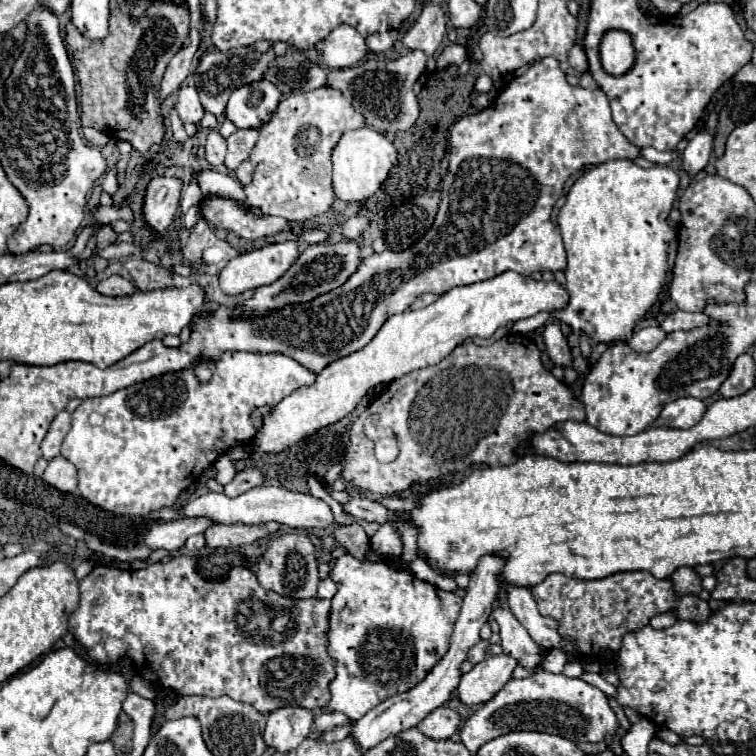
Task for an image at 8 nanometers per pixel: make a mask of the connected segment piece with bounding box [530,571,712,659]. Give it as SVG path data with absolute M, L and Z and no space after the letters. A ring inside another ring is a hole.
M626 571L596 581L576 581L566 575L552 573L530 591L538 603L538 611L542 615L554 617L560 623L562 635L574 633L580 659L596 659L606 649L618 651L626 631L634 631L634 627L646 625L650 617L660 615L662 611L670 611L670 607L678 607L678 619L690 619L696 623L706 621L712 613L708 603L704 599L700 601L698 595L684 595L682 599L674 599L670 581L654 579L648 571ZM576 583L582 583L582 595L574 595Z

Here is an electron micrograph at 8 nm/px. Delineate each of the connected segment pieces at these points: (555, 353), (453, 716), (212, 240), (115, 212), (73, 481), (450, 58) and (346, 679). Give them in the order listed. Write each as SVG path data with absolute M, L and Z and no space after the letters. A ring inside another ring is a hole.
M546 325L544 327L544 343L546 343L546 351L550 355L550 359L556 363L556 365L562 365L562 367L572 367L572 353L570 353L570 347L564 339L564 335L560 333L560 327L558 325Z
M438 707L432 713L428 713L418 725L416 729L430 737L430 739L448 739L458 731L460 725L460 715L448 707Z
M201 218L190 230L186 245L182 247L182 255L196 271L218 275L226 263L238 255L238 251L232 249L226 241L220 241L206 220ZM214 251L222 251L222 255L216 253L214 257Z
M100 207L98 213L94 215L98 223L106 225L114 219L124 219L124 221L130 221L132 219L132 211L130 209L116 209L116 207Z
M54 457L48 463L48 469L44 471L42 479L62 493L76 493L76 487L78 487L76 467L64 457Z
M448 45L436 57L436 69L446 69L450 65L460 65L466 59L466 49L462 45Z
M344 555L336 561L332 579L338 585L338 593L332 597L326 649L328 655L336 661L336 677L328 687L332 697L320 711L340 711L346 713L352 721L358 721L384 699L416 687L426 677L426 673L448 653L450 635L462 607L462 597L424 583L406 571L396 571L390 563L384 563L384 559L378 563L360 563L352 555Z

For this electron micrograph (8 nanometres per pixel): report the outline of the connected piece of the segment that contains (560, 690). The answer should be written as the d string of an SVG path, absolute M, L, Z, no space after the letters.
M540 669L528 679L508 681L502 691L498 691L488 703L474 711L460 729L460 741L470 753L476 753L486 741L492 741L494 737L500 737L510 731L544 731L562 735L574 743L596 743L614 735L616 729L616 715L600 689L584 683L582 679L570 679Z

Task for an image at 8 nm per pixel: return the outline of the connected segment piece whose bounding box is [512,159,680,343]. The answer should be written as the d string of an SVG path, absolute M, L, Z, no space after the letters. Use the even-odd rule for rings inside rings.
M612 159L586 167L558 213L568 253L564 287L570 303L566 311L522 319L512 331L534 333L546 321L560 319L598 343L630 339L632 327L654 305L666 283L668 243L674 239L668 213L676 201L678 183L678 173L666 165L642 169L628 159Z

